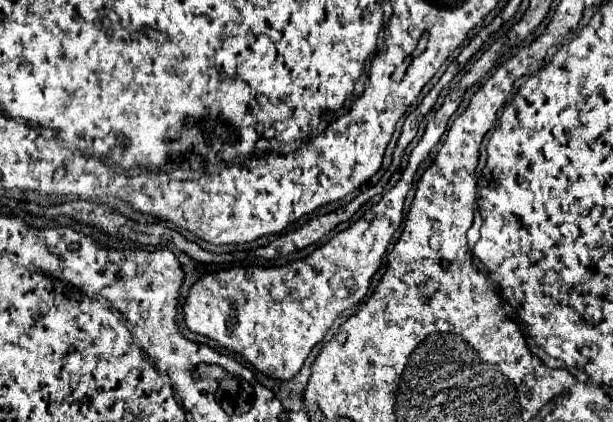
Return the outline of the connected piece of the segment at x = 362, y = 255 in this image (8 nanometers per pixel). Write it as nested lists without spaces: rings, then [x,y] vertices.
[[[444,99],[443,107],[435,111],[427,123],[425,135],[411,151],[407,169],[403,171],[399,183],[383,195],[379,205],[381,211],[377,211],[377,217],[371,223],[359,219],[305,259],[281,267],[253,267],[253,273],[249,274],[249,267],[239,265],[207,273],[207,277],[199,279],[191,287],[183,307],[187,329],[207,335],[225,349],[241,355],[267,377],[291,379],[301,369],[313,345],[323,339],[331,323],[367,295],[371,277],[381,267],[389,241],[401,225],[405,197],[413,185],[415,173],[429,157],[431,149],[439,143],[449,117],[458,106]]]

